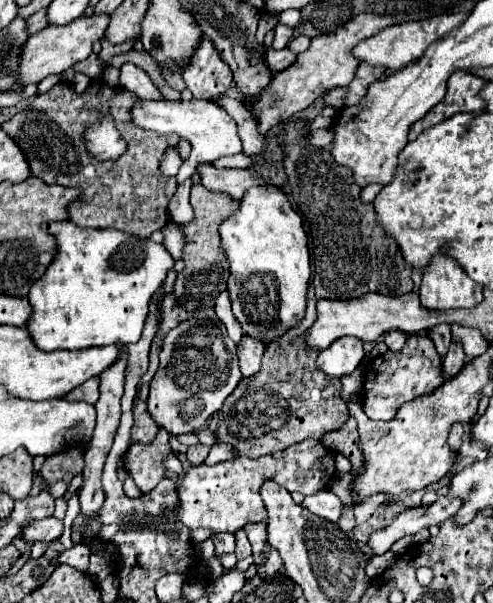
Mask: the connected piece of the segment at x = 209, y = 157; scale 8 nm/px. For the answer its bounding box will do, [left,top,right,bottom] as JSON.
[132,99,242,183]

